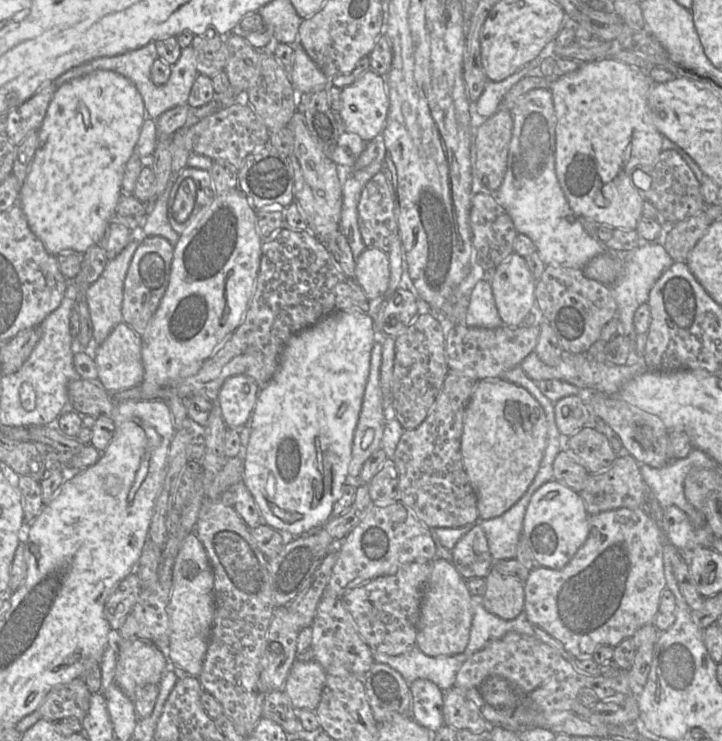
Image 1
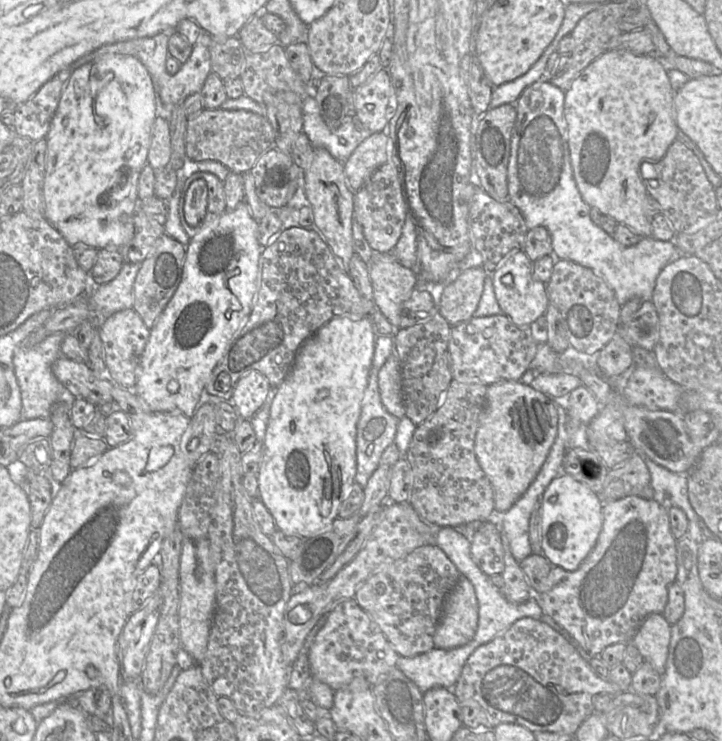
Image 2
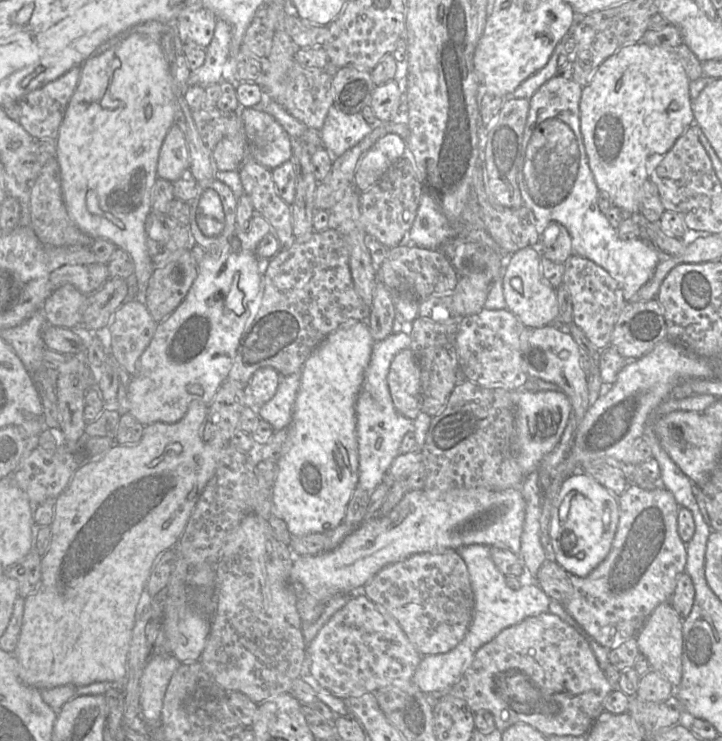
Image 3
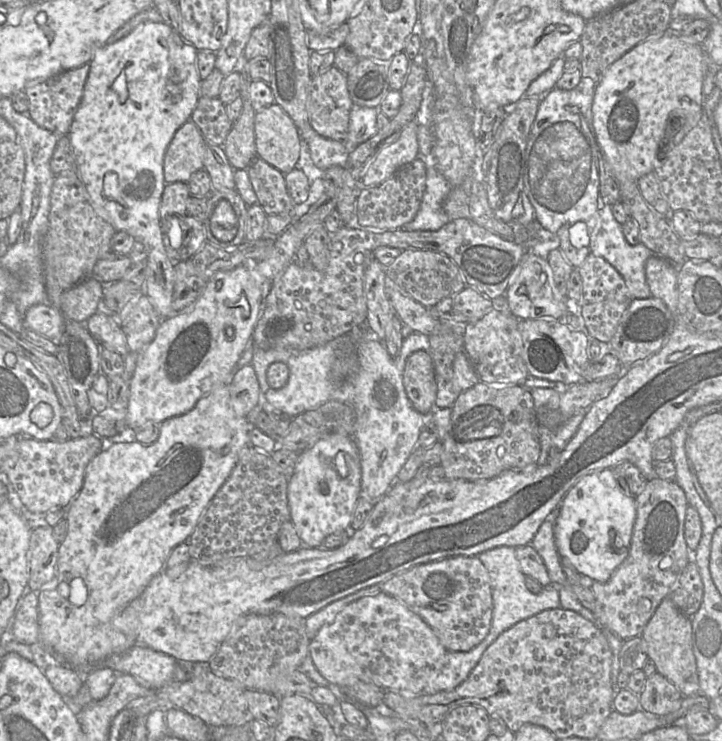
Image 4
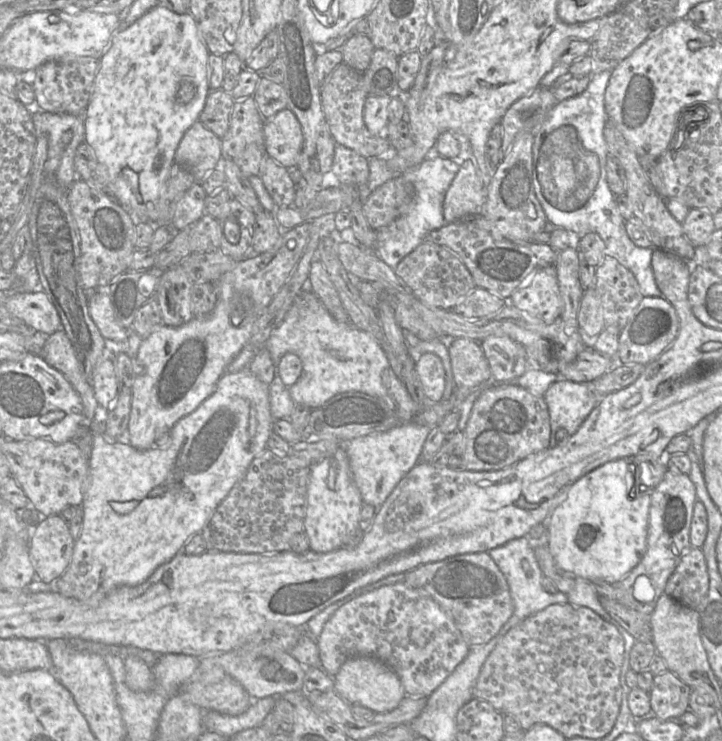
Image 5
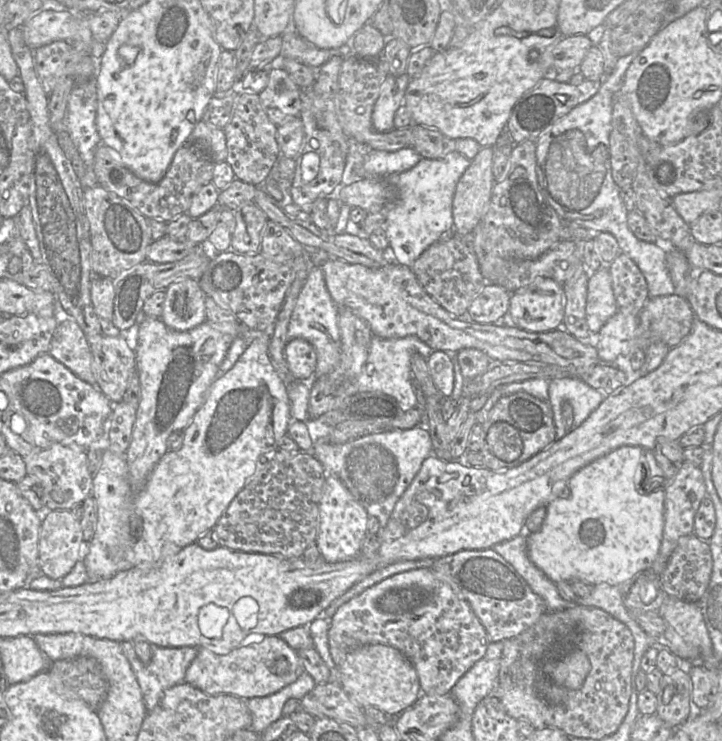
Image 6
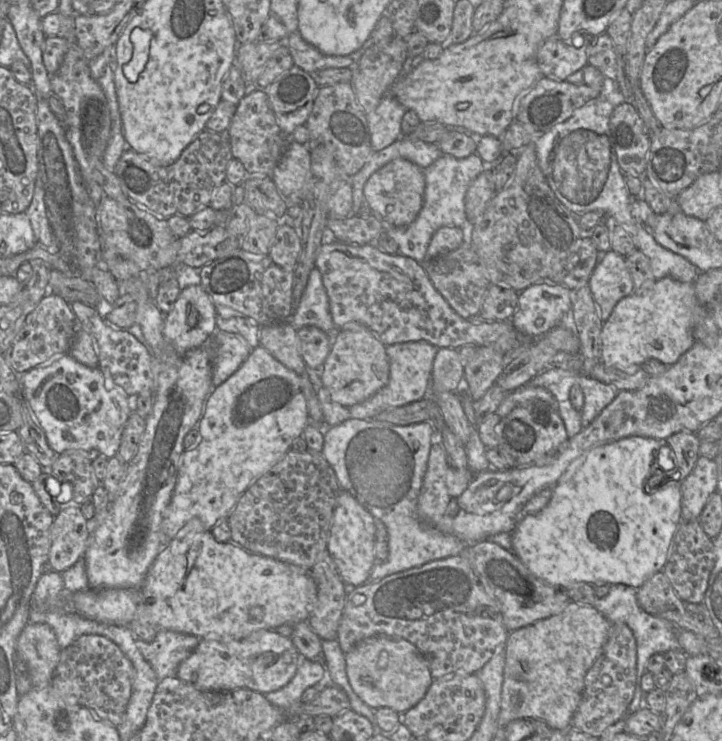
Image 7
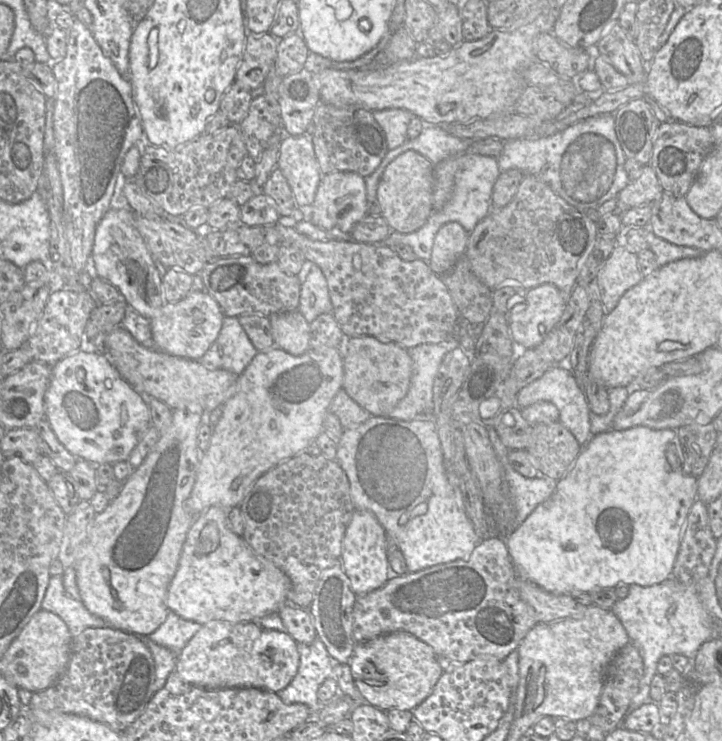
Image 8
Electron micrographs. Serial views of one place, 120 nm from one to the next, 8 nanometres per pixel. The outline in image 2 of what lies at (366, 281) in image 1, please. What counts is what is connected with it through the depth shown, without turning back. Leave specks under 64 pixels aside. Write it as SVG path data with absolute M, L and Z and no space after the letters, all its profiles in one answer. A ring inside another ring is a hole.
M375 252L368 263L369 277L372 283L374 303L392 325L399 328L402 304L417 288L417 275L411 269L402 266L391 253Z

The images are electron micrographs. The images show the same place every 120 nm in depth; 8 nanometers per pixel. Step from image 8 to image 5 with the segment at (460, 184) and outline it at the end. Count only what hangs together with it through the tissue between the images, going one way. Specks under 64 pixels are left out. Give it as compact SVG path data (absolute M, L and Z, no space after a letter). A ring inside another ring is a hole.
M336 143L330 172L338 177L341 184L360 188L368 182L369 162L358 152ZM438 156L424 159L417 166L402 173L414 185L415 198L407 213L396 218L389 225L376 230L377 240L374 249L383 262L394 269L405 256L425 241L431 231L446 224L443 216L443 201L459 169L460 164L457 161Z

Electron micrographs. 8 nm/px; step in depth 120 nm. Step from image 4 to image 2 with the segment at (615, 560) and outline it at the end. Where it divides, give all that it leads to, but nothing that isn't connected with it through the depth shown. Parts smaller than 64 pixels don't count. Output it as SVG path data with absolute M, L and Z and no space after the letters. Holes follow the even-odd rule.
M568 474L555 477L540 500L543 555L554 565L575 571L596 544L603 524L604 504L597 493Z

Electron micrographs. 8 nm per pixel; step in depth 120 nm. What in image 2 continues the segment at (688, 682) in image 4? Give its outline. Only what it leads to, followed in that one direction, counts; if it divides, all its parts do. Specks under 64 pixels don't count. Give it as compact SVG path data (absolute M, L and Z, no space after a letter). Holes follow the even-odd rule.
M651 614L641 624L632 638L645 661L660 674L666 669L672 626L663 614Z

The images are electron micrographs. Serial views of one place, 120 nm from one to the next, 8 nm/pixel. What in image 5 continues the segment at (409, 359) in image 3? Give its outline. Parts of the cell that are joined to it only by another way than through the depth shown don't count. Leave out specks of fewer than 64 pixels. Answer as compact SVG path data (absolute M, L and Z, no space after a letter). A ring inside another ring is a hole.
M425 353L414 365L426 398L431 402L441 401L445 388L445 370L441 359L433 353Z

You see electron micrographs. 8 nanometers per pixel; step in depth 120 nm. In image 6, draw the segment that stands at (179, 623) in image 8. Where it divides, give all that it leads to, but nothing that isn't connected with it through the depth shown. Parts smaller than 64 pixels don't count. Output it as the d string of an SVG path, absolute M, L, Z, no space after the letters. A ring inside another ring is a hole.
M132 641L123 642L121 646L139 684L146 714L154 709L165 690L185 682L186 670L198 653L198 648L191 646L152 645L151 660L143 664L135 654Z

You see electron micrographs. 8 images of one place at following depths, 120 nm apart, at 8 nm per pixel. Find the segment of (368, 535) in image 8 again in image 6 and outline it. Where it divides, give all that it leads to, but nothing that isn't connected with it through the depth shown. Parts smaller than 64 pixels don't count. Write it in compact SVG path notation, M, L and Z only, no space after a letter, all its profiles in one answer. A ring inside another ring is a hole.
M327 474L319 507L319 531L316 544L322 559L335 563L353 559L361 553L369 514L347 487L334 475Z

